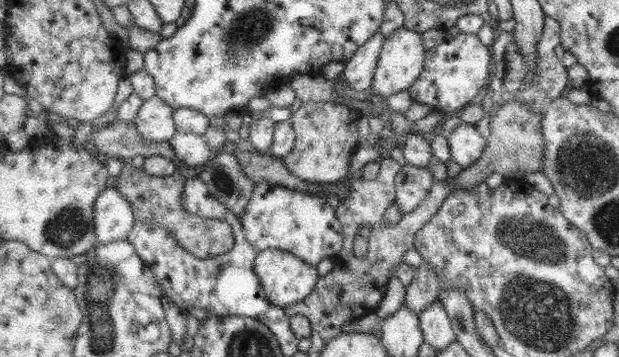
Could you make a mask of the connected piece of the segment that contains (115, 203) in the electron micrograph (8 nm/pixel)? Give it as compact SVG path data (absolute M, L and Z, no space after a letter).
M115 188L103 189L94 200L97 245L125 240L136 223L131 203Z

